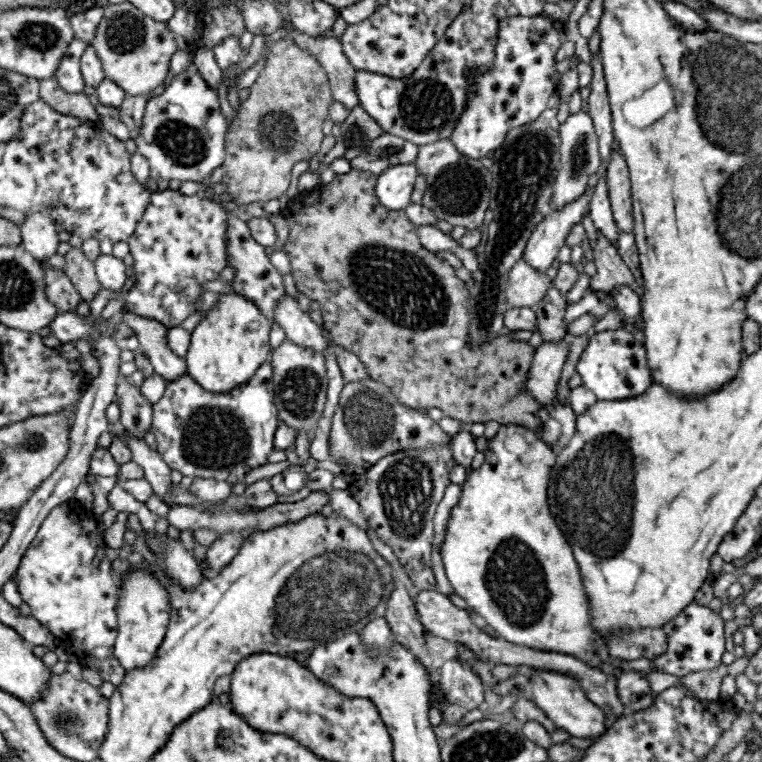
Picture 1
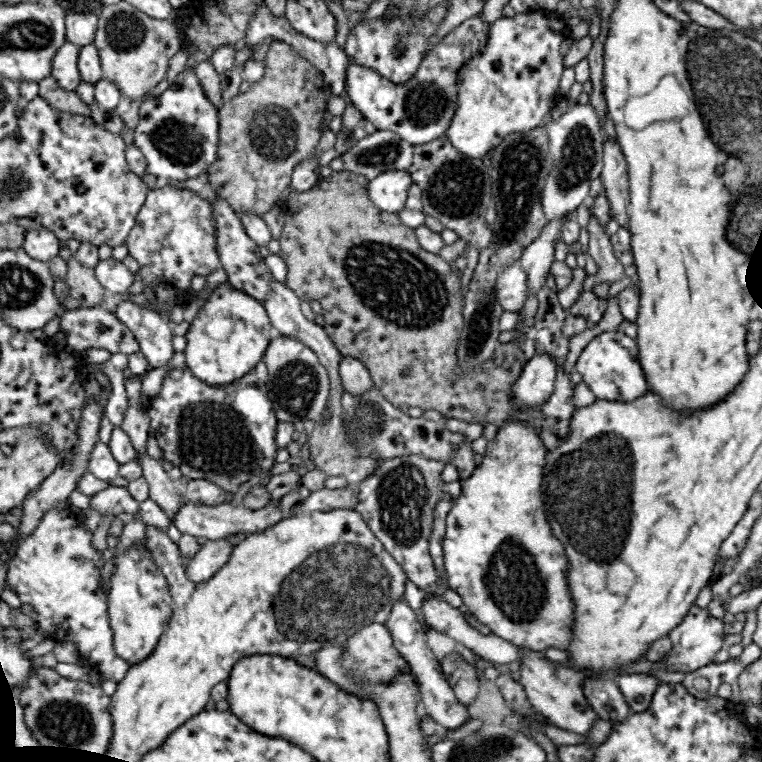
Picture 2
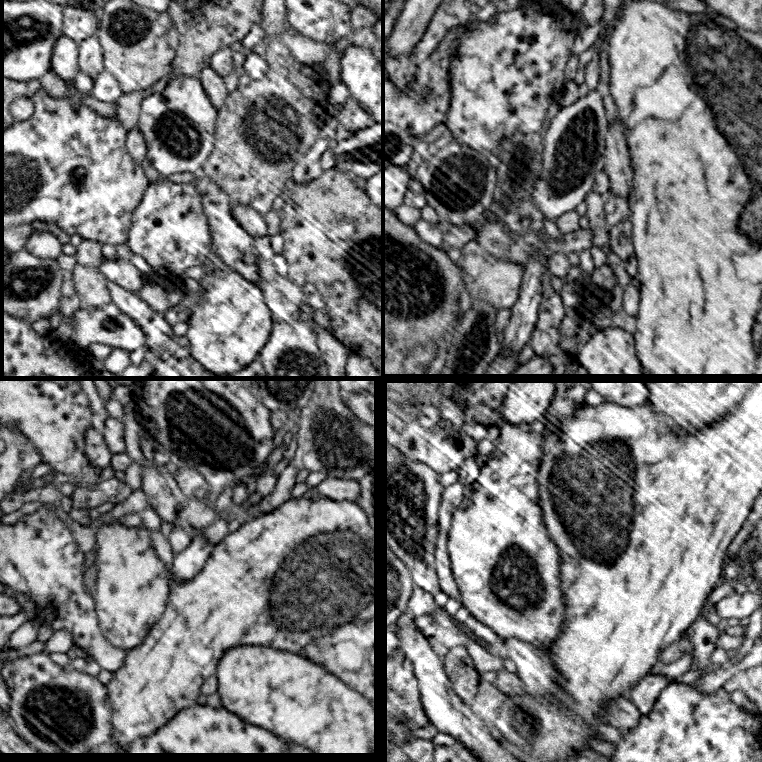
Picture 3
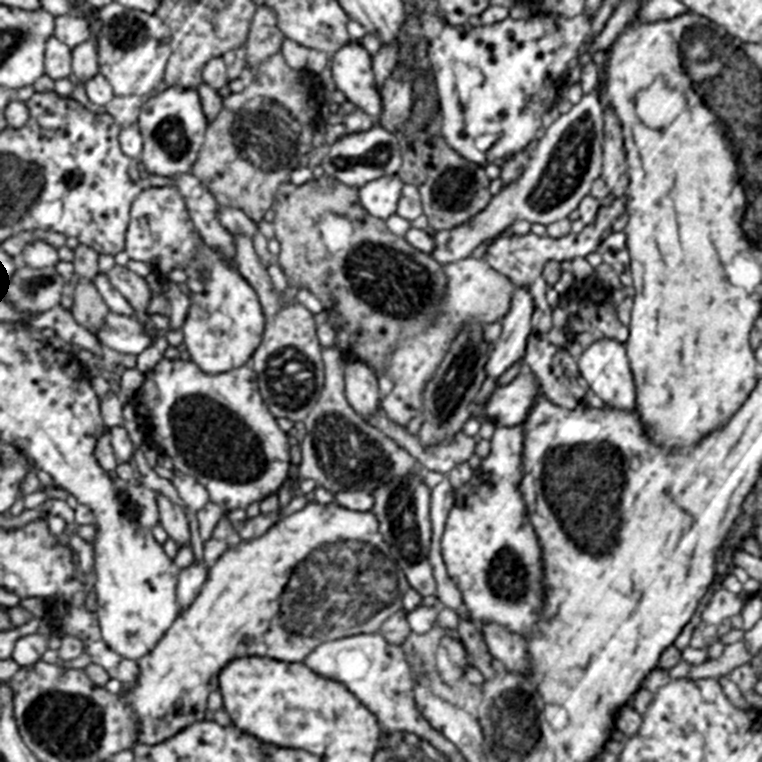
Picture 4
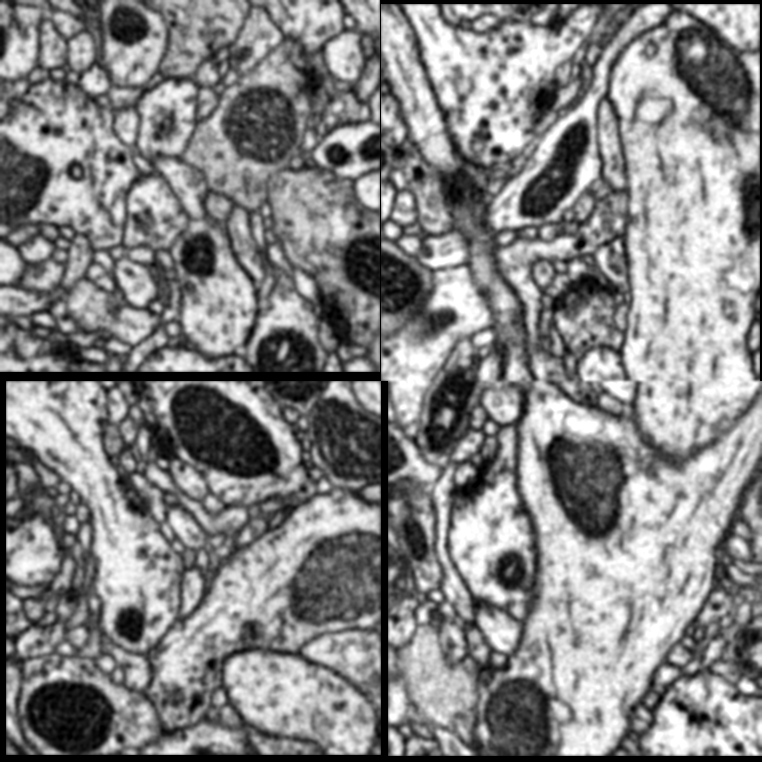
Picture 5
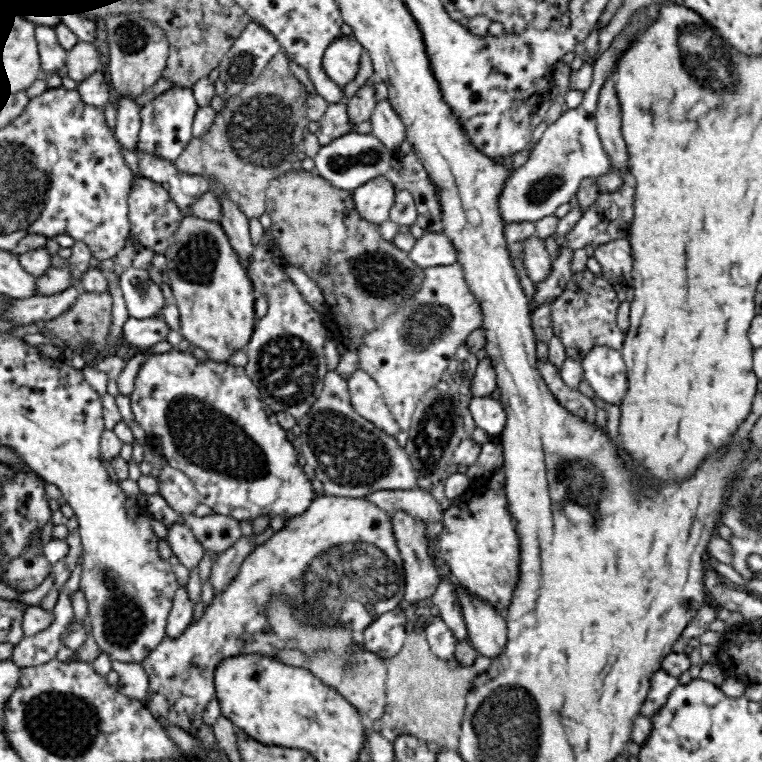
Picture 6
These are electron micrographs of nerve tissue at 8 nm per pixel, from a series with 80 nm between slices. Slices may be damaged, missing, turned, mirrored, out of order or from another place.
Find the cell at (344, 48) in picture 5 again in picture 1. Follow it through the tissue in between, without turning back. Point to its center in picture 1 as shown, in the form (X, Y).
(424, 107)

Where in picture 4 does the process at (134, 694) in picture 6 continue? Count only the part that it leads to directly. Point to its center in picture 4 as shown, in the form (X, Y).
(26, 561)

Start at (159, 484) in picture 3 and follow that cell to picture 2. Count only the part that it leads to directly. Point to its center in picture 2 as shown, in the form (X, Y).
(159, 486)

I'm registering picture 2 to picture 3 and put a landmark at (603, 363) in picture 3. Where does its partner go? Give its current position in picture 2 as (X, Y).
(599, 370)

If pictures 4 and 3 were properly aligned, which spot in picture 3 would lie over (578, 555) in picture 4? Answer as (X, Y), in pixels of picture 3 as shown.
(583, 557)

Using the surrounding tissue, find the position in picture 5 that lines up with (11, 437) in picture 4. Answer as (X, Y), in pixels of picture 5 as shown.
(17, 429)

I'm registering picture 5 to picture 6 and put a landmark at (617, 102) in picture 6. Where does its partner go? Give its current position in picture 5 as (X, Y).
(615, 106)

